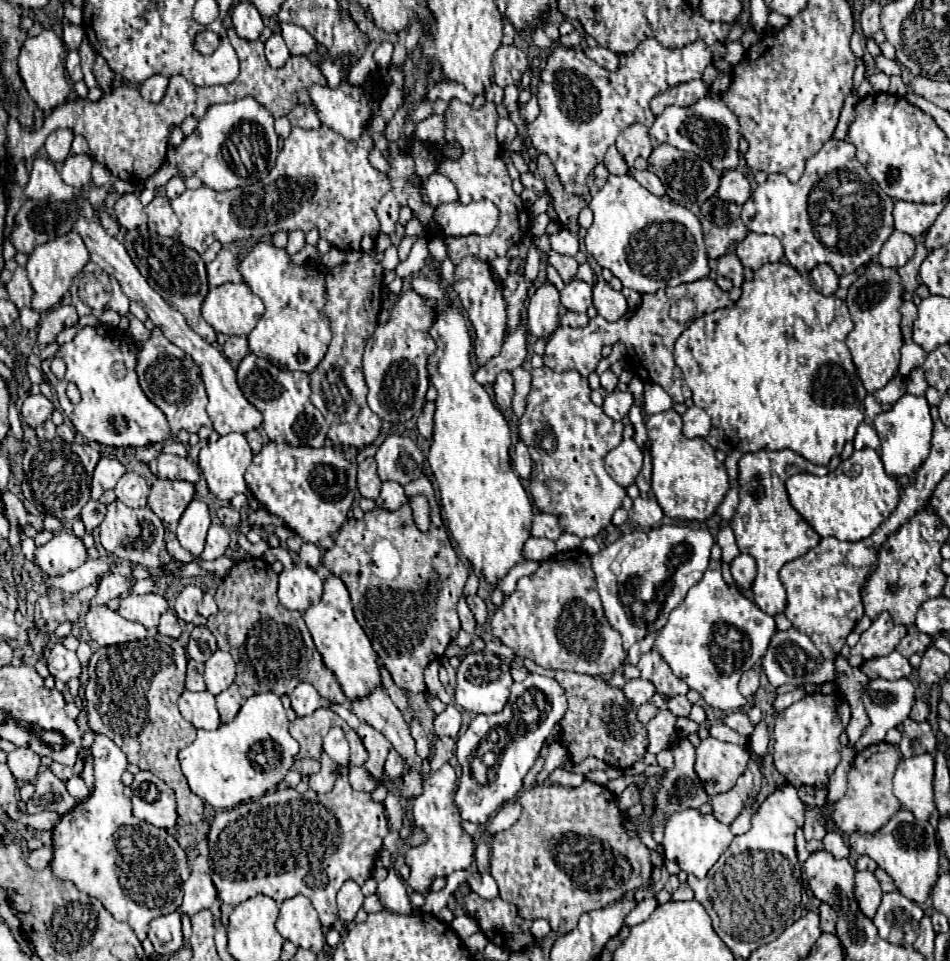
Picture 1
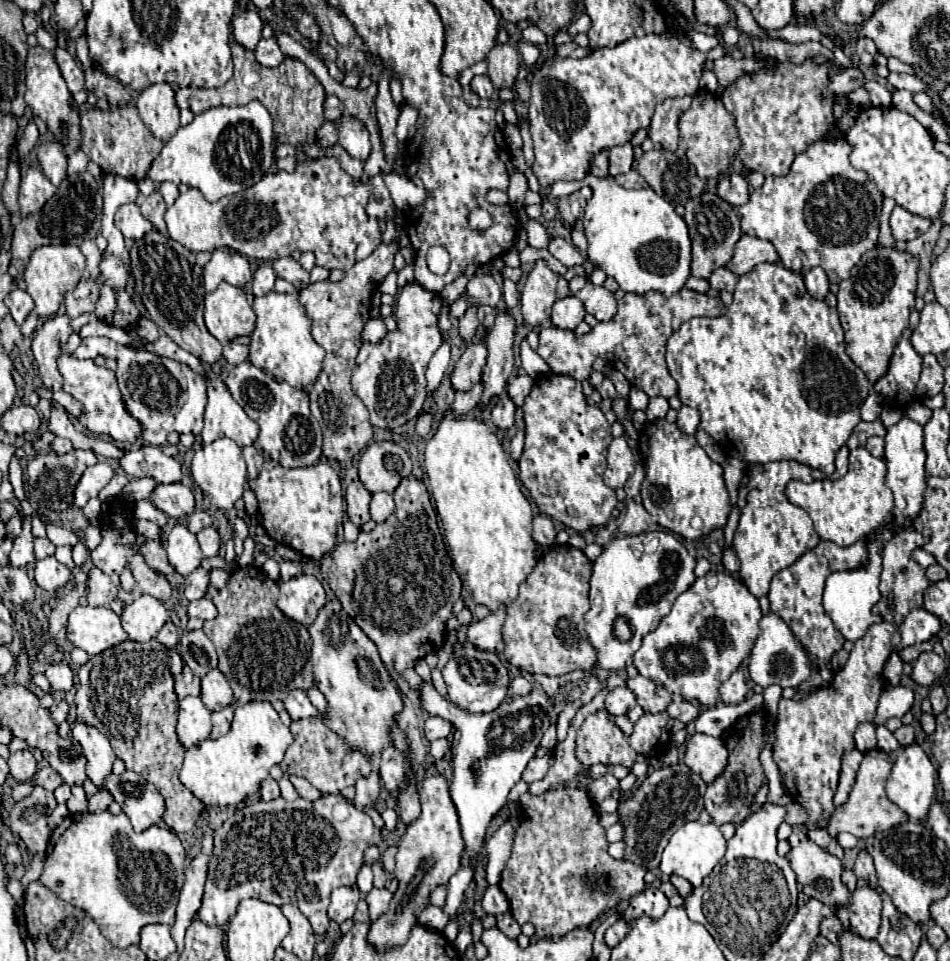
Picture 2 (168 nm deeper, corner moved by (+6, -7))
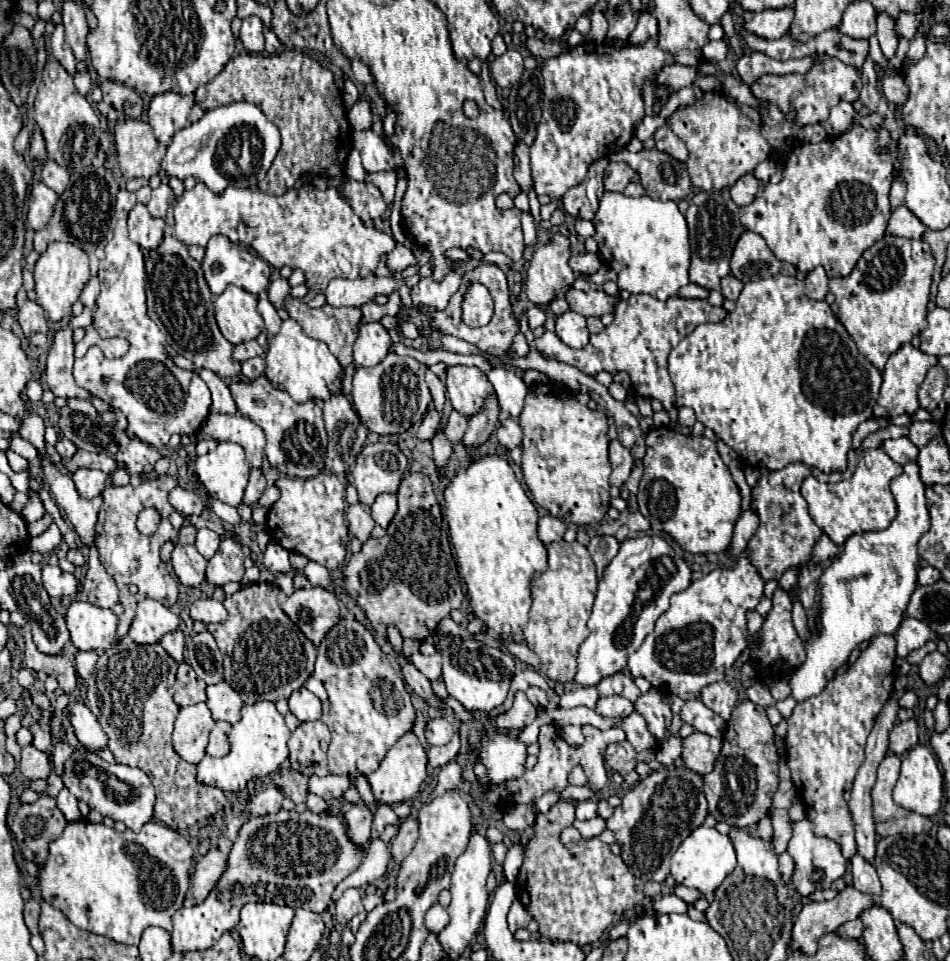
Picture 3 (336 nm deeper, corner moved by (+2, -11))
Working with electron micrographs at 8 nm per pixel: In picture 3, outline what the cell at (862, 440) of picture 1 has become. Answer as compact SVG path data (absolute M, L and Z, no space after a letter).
M899 437L899 439L887 439L883 441L881 449L899 465L905 465L907 461L917 459L919 449L907 439L907 437Z

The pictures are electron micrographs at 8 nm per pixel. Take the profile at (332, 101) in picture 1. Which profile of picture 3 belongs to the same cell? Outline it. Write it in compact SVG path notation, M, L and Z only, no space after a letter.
M371 129L353 131L353 147L361 153L363 167L367 173L389 171L395 167L391 149L387 147L385 139Z

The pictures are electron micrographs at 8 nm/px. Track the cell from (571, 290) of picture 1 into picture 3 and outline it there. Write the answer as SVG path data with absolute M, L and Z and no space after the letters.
M567 311L563 315L557 317L557 323L555 323L555 329L557 329L557 335L563 343L567 343L569 347L583 347L589 339L589 331L587 331L587 325L585 325L585 317L575 313L575 311Z

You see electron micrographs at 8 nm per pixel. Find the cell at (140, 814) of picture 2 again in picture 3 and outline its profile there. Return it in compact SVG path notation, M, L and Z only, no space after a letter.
M75 749L73 755L65 761L63 771L65 787L81 801L85 801L91 809L97 809L103 817L111 817L115 821L123 821L131 831L141 831L145 823L149 823L155 815L155 787L151 779L141 771L127 765L109 765L95 753Z

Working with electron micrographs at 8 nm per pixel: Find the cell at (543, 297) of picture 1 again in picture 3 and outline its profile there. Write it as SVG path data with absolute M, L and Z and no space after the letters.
M555 235L551 243L539 247L529 261L525 291L527 299L533 305L547 307L567 283L575 281L573 271L569 269L569 239L563 235Z

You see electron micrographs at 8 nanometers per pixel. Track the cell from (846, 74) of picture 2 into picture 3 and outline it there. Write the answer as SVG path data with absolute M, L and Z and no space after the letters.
M825 57L823 63L813 65L805 75L797 75L797 73L783 77L763 75L751 85L751 91L759 99L775 103L783 113L787 113L789 107L793 105L797 109L797 123L807 125L807 123L823 123L829 115L829 109L839 101L855 101L861 93L861 87L863 87L861 77L851 65L835 57Z

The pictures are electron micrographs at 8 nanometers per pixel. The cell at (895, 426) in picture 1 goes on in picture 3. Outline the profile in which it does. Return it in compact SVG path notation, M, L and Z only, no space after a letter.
M917 461L903 465L903 473L891 481L891 493L897 501L897 517L883 531L851 535L843 551L831 561L819 579L819 617L815 635L805 643L807 659L791 675L791 695L805 701L827 685L835 669L863 641L883 633L893 635L903 621L903 611L917 585L917 541L929 527L929 509L925 483L919 477Z

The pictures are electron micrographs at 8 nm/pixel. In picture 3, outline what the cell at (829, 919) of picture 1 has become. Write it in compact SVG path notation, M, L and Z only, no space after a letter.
M855 919L855 921L843 923L837 929L837 935L843 937L843 939L859 939L861 937L861 931L863 931L863 923L861 923L861 919Z

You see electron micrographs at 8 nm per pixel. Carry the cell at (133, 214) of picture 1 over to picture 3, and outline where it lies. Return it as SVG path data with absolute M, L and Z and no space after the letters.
M137 203L129 211L127 225L129 225L129 239L135 241L137 245L141 245L143 249L157 247L161 243L161 239L163 239L165 221L151 217L147 207L141 205L141 203Z

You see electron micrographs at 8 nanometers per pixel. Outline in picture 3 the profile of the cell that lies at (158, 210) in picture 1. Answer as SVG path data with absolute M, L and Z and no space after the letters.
M163 181L157 189L153 189L153 195L151 195L151 201L147 203L147 209L153 217L165 219L165 213L169 209L171 201L173 201L173 191L169 189L167 181Z

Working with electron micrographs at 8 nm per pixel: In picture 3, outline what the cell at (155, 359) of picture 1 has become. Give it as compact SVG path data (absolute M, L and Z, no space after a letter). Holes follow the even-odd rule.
M121 187L113 208L117 227L113 239L105 247L105 259L99 261L101 295L93 313L93 325L99 331L99 337L123 337L129 341L129 351L119 359L107 359L99 347L89 347L81 359L75 359L73 377L77 385L125 413L129 421L127 433L139 437L143 443L163 449L173 433L193 435L199 431L211 409L211 393L199 375L177 367L169 359L163 333L147 315L143 253L139 245L131 243L127 237L127 213L135 203L135 193ZM105 375L111 377L109 383L101 383L101 377Z

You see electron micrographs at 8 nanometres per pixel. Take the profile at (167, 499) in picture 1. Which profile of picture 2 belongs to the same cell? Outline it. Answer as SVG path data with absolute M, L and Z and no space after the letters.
M169 483L169 485L157 485L151 497L153 505L167 513L171 519L181 519L193 513L195 499L193 491L183 483Z

